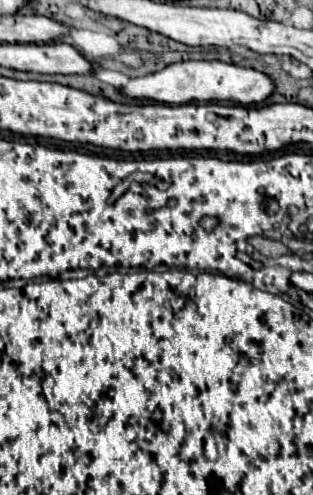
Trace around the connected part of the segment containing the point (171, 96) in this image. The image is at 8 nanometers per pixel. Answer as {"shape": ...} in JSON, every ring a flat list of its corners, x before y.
{"shape":[[185,60,179,64,171,64,159,72,153,72,141,78,131,78,119,90,133,100,153,100,163,104,187,104,187,102,211,102,211,100,259,104,275,90,275,86,267,74,257,72,253,68,243,68,243,66,227,64,219,60,209,60,209,62]]}

